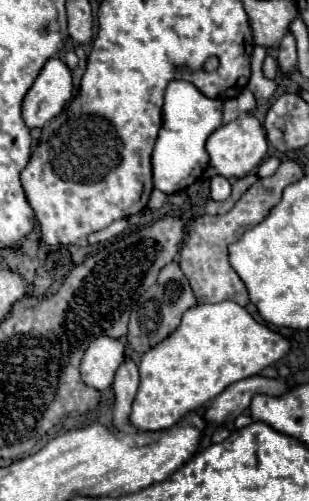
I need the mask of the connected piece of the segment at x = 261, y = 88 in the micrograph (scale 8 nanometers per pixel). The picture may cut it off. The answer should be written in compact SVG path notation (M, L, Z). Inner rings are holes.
M254 46L251 56L251 75L246 88L254 94L256 100L260 98L270 98L276 90L276 80L270 80L262 72L262 62L264 62L266 50L262 46Z

